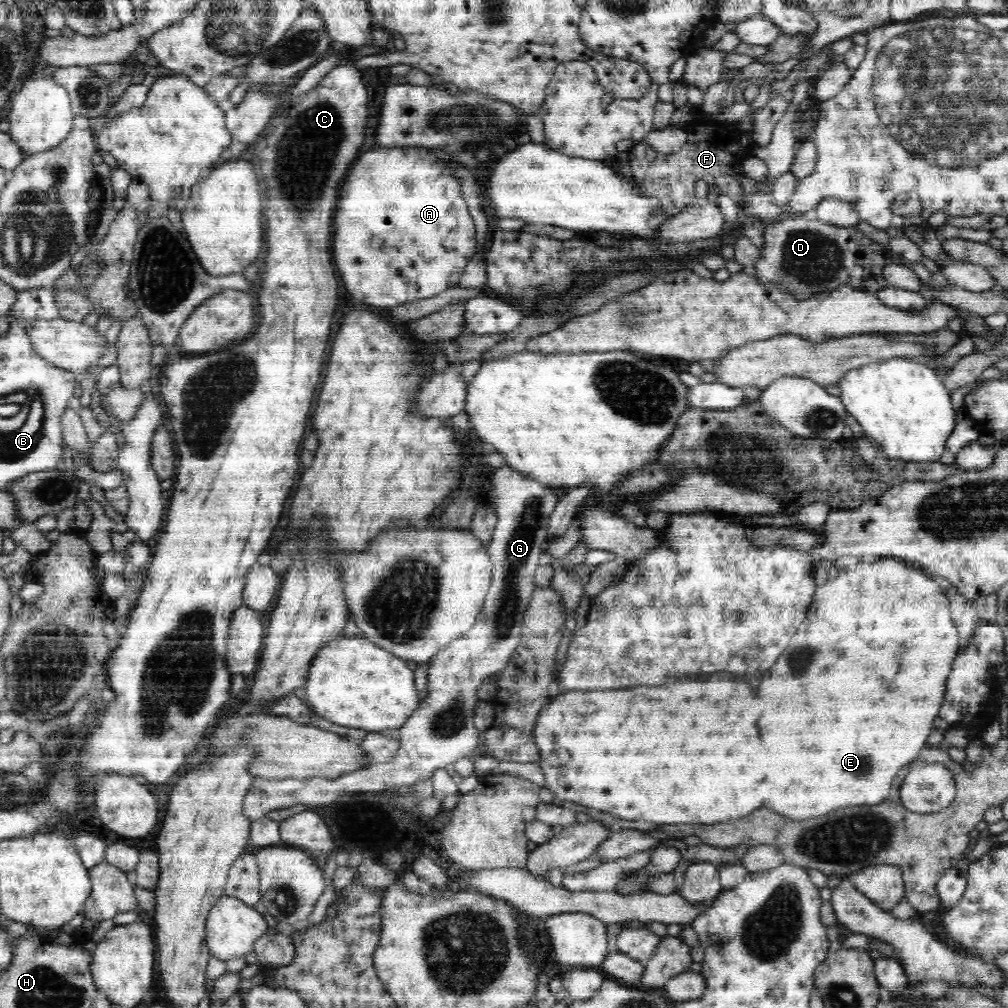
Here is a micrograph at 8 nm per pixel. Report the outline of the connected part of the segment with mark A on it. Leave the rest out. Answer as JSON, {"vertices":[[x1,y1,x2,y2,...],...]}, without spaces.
{"vertices":[[396,147,382,148,378,150,368,150,362,160,356,166,354,172,354,180,352,186,348,190,340,192,340,200,338,200,338,212,336,212,336,234,334,234,334,264,340,272,340,278,344,282,344,286,348,288,348,292,360,300,360,304,370,304,370,306,395,307,398,304,420,300,421,298,430,298,444,292,447,288,458,285,458,282,466,268,466,264,470,257,476,254,476,232,474,219,466,210,466,202,460,194,461,186,458,178,452,178,450,172,444,168,444,162,450,160,448,154,444,154,444,150,430,150,424,147]]}

